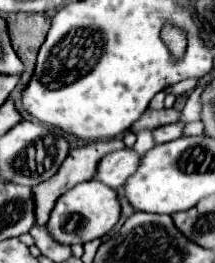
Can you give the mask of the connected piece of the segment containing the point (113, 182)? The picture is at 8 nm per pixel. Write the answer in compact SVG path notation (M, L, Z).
M131 148L111 152L111 154L103 156L103 160L99 160L95 180L107 184L109 188L119 188L137 170L139 162L141 162L141 156L137 152L133 152Z

